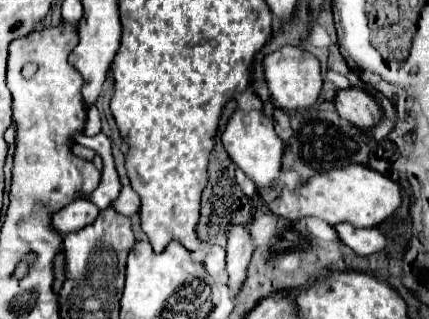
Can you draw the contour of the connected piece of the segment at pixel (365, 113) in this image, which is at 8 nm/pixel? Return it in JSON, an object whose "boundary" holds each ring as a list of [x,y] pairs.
{"boundary":[[[355,87],[339,89],[335,95],[335,107],[343,119],[347,119],[359,129],[375,127],[381,115],[381,109],[373,101],[373,97]]]}

